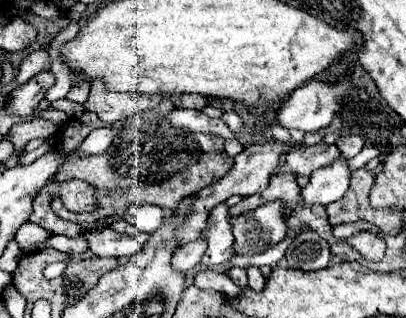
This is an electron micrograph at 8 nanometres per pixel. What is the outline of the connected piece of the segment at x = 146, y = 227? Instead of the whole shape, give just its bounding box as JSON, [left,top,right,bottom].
[124,203,164,233]

